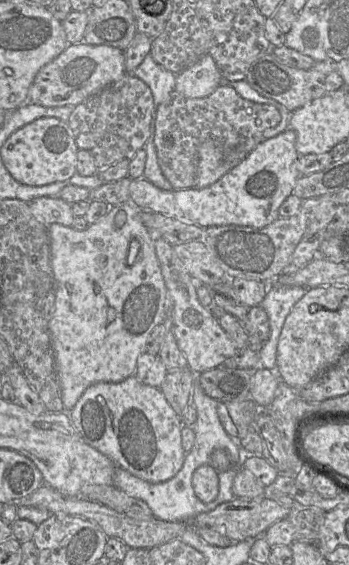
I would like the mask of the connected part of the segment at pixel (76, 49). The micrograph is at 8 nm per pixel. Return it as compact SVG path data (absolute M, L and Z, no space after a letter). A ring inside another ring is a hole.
M70 44L60 55L43 66L29 88L26 103L45 107L78 105L126 74L124 52L110 46Z

